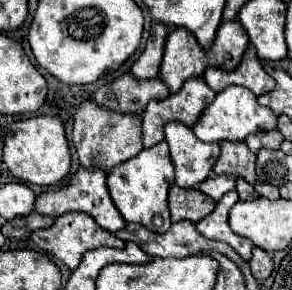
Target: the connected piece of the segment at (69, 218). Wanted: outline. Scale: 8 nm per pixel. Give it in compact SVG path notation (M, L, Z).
M69 212L69 214L63 214L59 218L55 218L53 226L51 228L45 228L45 230L37 230L31 234L33 242L43 250L43 252L49 252L53 254L55 258L59 258L61 262L67 264L69 270L75 270L81 262L81 256L87 252L87 250L95 250L95 248L101 248L101 246L113 246L113 248L123 248L125 242L119 240L115 234L109 234L107 230L103 230L99 224L95 224L95 220L85 214L85 212Z

